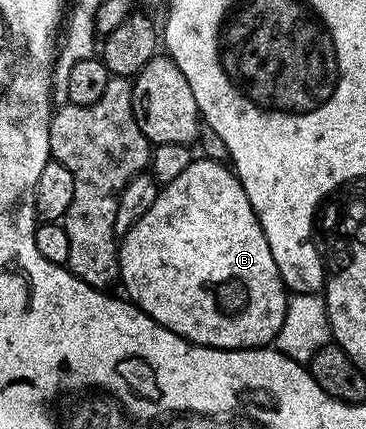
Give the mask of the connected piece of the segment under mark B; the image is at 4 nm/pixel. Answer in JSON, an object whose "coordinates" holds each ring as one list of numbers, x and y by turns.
{"coordinates":[[195,158,172,182,161,185,156,202,121,237,118,245,118,274,121,287,126,287,125,295,144,314,148,314,160,326,172,330,172,334,180,334,193,344,209,348,264,348,273,345,278,339,278,331,284,322,288,289,280,278,280,270,276,270,276,258,272,258,272,250,268,250,268,238,264,238,264,230,252,210,252,202,248,202,248,194,244,194,244,186,225,163,207,158]]}

